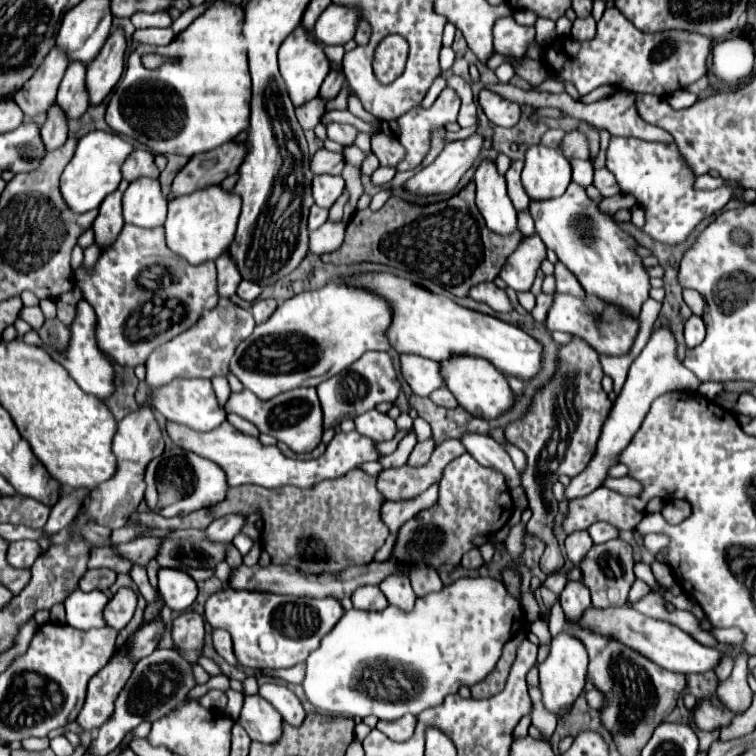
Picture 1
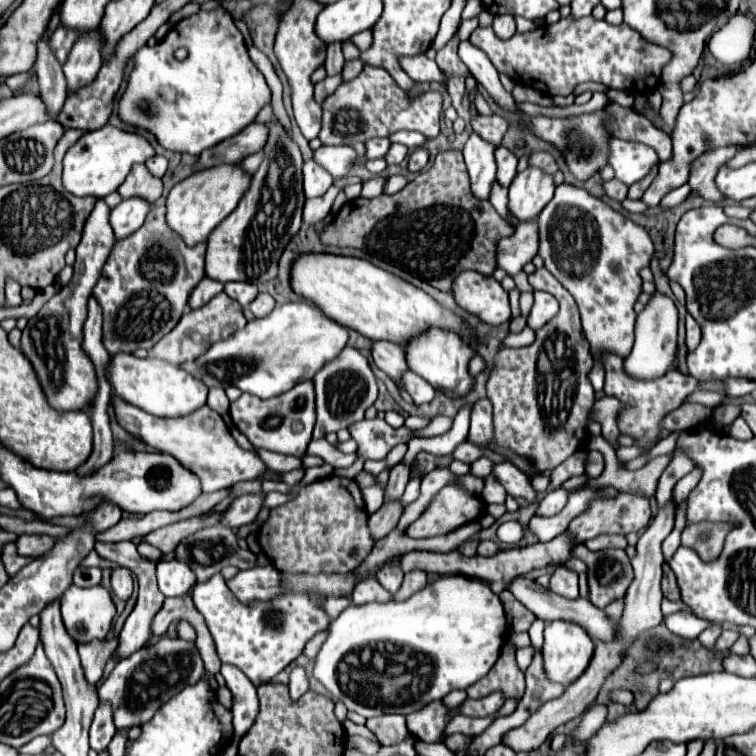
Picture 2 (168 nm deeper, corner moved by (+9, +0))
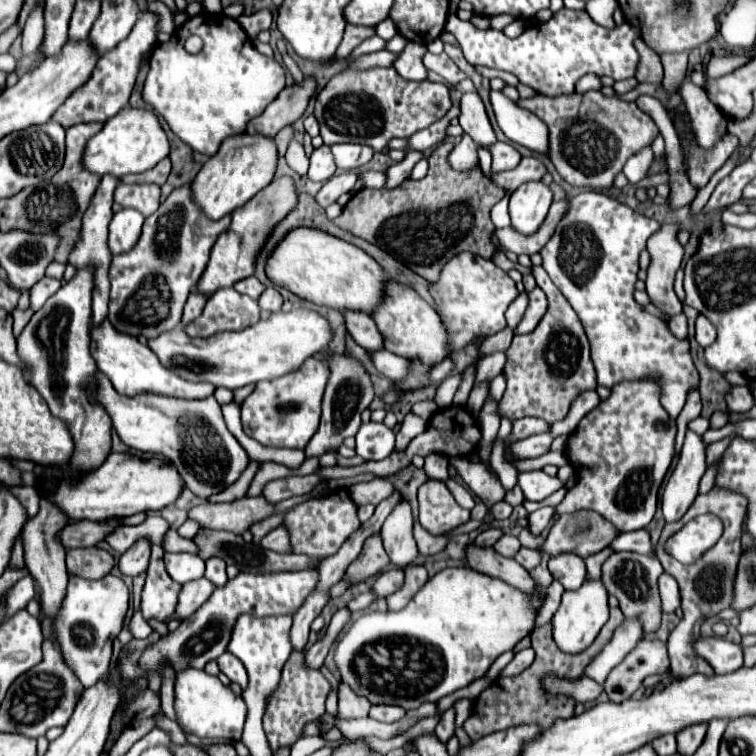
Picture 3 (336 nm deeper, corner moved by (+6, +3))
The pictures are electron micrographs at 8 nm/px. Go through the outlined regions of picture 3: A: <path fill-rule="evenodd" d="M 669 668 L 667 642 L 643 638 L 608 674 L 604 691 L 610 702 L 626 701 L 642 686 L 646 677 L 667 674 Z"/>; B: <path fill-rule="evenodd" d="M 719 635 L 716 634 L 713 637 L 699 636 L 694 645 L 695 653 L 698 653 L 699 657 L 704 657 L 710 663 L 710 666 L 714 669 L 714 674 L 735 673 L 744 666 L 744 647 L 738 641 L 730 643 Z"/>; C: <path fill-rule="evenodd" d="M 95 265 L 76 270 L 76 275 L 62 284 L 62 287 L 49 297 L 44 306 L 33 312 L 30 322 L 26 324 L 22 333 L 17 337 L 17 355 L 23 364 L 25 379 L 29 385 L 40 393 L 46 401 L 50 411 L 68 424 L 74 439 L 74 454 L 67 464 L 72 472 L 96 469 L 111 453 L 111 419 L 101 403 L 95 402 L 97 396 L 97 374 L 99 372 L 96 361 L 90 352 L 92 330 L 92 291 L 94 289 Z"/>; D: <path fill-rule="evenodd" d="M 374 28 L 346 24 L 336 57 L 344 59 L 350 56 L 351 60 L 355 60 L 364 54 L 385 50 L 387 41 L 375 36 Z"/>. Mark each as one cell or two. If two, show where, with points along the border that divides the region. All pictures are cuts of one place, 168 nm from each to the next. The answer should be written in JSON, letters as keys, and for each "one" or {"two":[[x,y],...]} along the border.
{"A":"one","B":"one","C":"one","D":{"two":[[374,36],[368,36],[349,55]]}}

